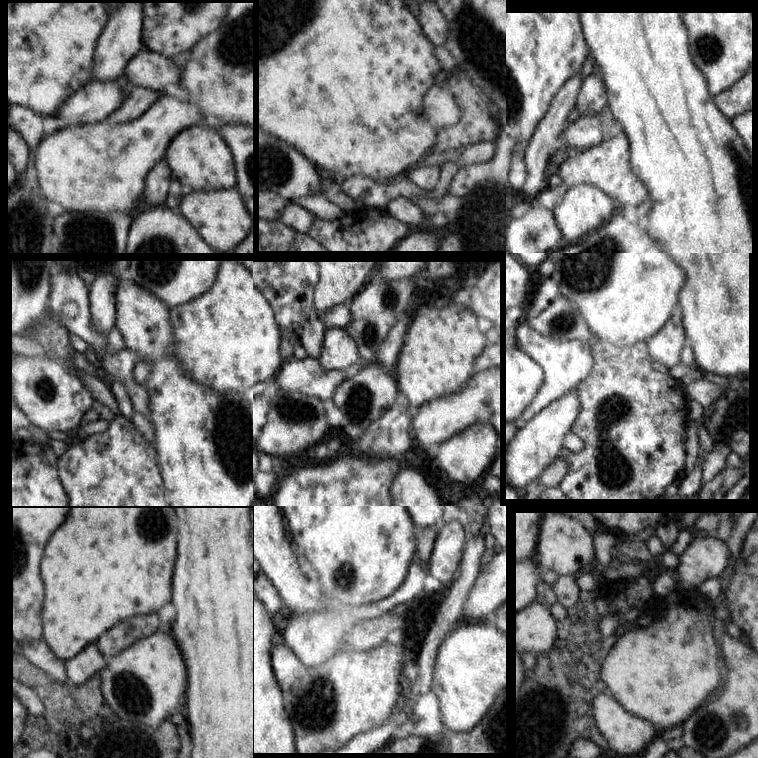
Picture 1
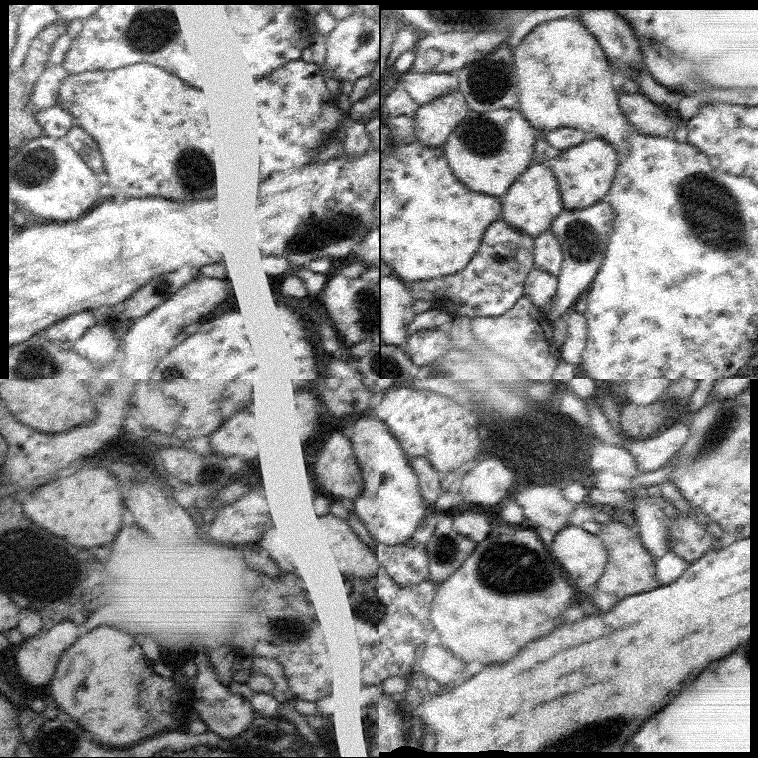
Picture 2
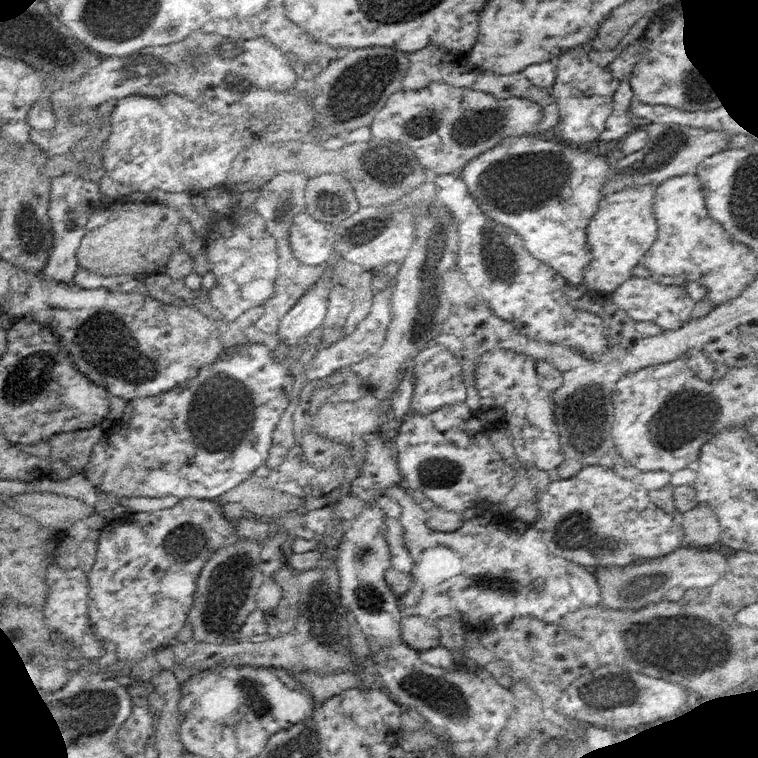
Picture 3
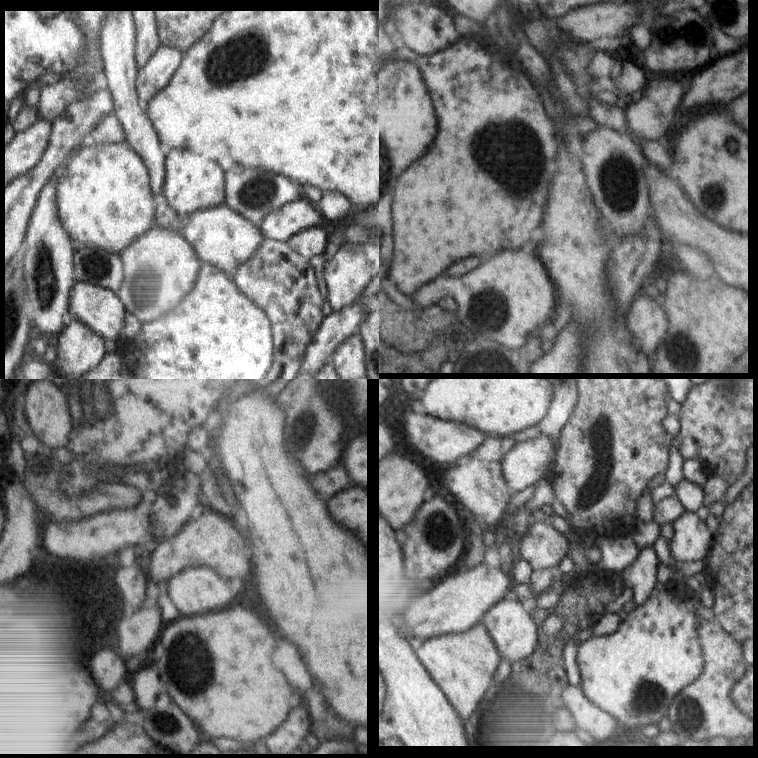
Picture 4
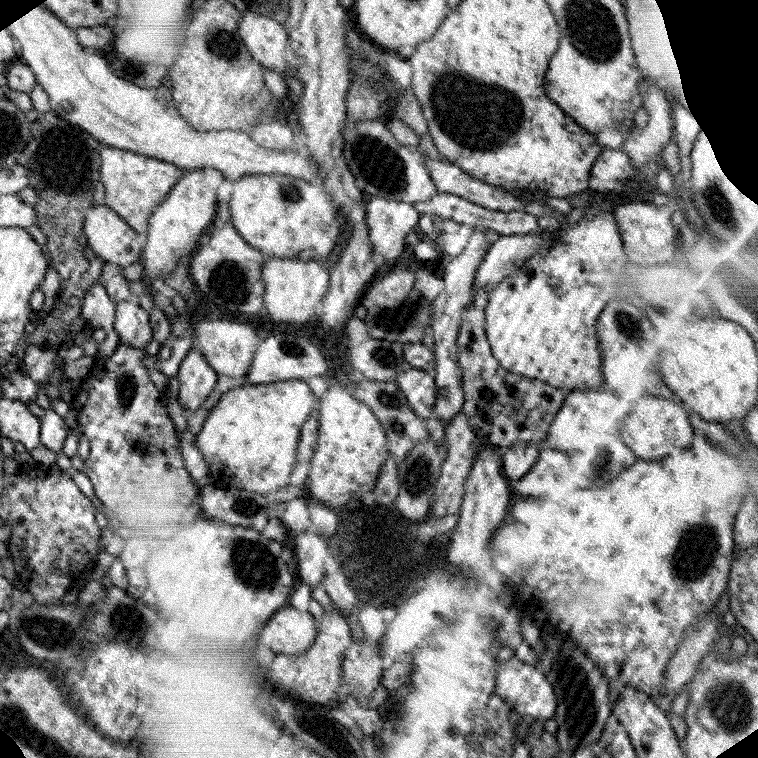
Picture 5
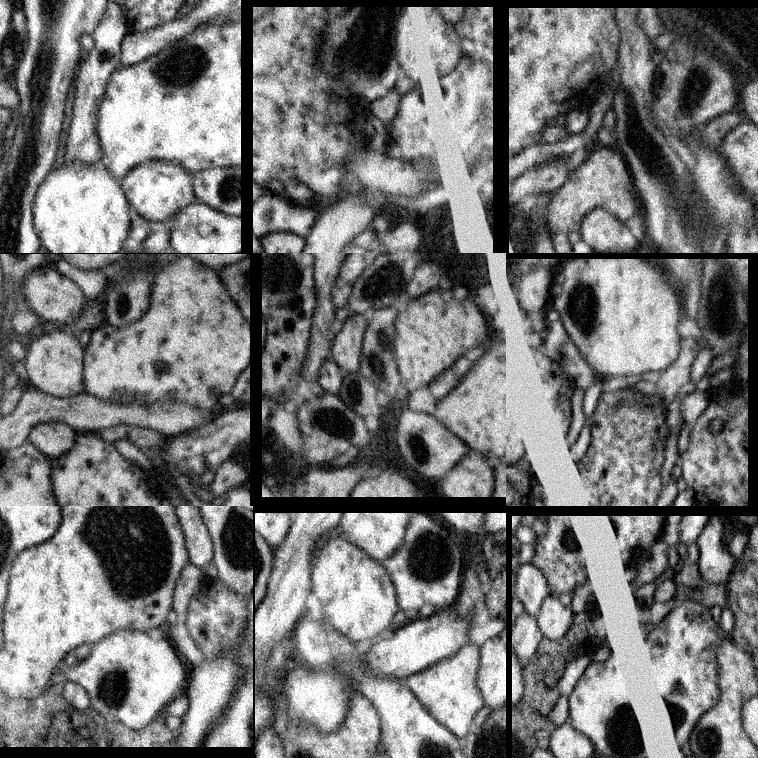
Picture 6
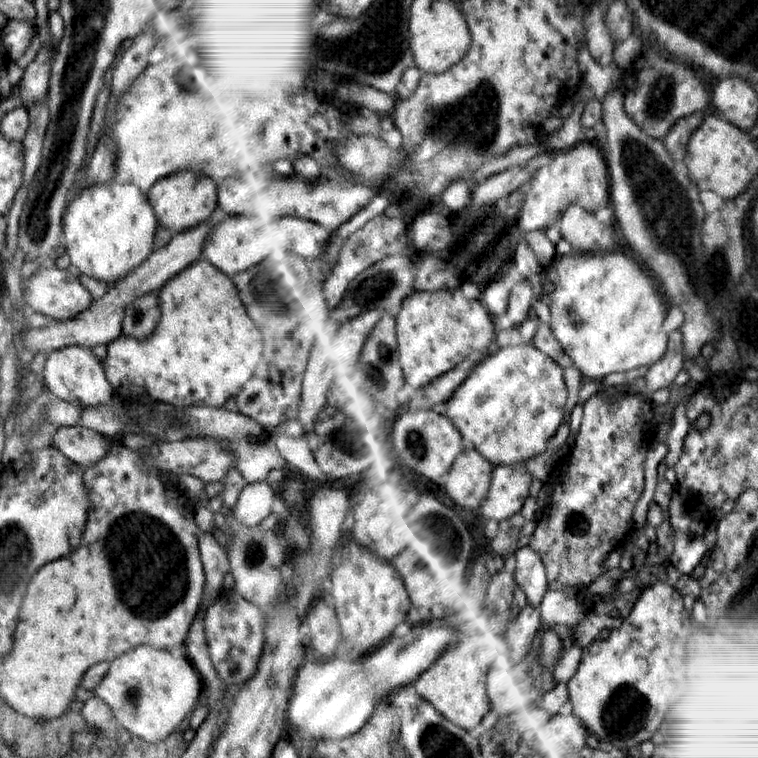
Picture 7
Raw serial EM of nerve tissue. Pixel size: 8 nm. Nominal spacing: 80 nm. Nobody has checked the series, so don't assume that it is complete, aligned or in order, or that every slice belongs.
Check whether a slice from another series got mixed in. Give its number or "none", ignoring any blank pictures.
3

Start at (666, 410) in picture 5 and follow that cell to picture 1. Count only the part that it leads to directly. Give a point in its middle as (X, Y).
(198, 160)

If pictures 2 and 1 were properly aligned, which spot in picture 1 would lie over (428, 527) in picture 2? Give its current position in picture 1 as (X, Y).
(531, 346)

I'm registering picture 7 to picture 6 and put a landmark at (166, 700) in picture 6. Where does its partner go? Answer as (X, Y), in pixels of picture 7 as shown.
(182, 714)

